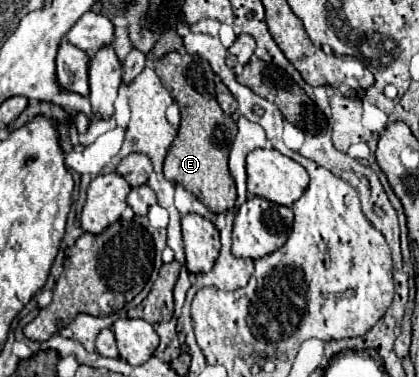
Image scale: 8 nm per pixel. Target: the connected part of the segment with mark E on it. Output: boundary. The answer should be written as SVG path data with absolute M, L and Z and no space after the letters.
M171 52L155 62L155 72L181 110L179 134L173 140L169 154L165 158L165 178L189 190L215 214L233 210L235 184L227 168L227 158L229 158L229 148L237 134L237 126L225 112L221 116L221 106L215 98L215 84L213 84L215 74L209 62L199 56Z

